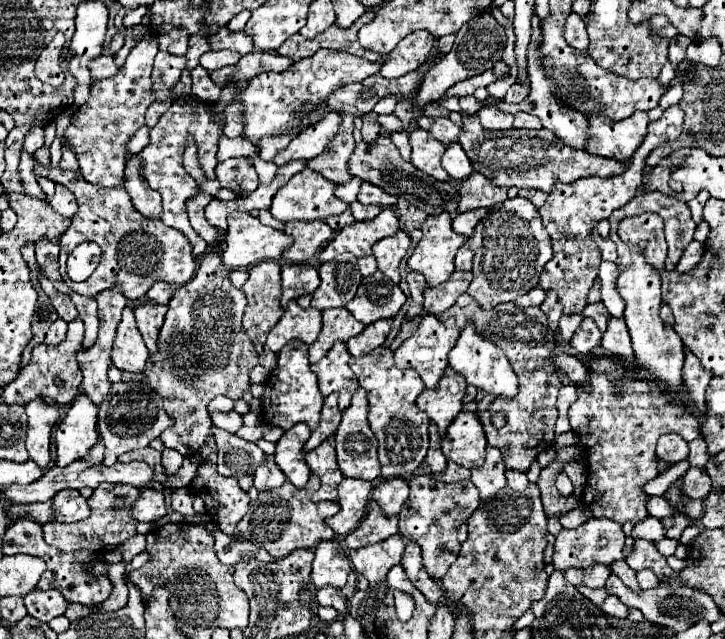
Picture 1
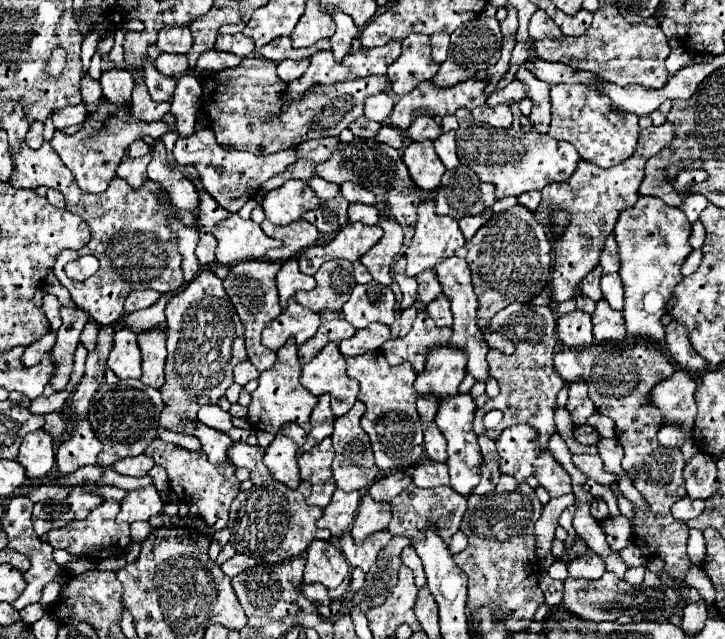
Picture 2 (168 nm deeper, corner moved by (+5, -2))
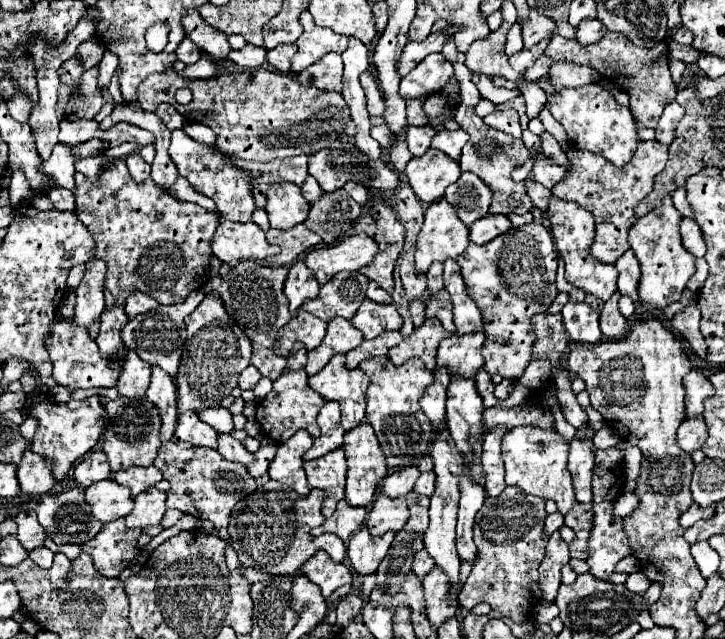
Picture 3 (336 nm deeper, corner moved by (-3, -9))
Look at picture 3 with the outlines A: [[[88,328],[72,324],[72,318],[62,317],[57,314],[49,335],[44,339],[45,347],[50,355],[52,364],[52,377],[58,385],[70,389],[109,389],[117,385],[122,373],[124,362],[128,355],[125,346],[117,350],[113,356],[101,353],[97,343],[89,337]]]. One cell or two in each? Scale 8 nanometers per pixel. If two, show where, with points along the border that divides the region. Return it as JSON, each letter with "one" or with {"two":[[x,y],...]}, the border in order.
{"A":"one"}

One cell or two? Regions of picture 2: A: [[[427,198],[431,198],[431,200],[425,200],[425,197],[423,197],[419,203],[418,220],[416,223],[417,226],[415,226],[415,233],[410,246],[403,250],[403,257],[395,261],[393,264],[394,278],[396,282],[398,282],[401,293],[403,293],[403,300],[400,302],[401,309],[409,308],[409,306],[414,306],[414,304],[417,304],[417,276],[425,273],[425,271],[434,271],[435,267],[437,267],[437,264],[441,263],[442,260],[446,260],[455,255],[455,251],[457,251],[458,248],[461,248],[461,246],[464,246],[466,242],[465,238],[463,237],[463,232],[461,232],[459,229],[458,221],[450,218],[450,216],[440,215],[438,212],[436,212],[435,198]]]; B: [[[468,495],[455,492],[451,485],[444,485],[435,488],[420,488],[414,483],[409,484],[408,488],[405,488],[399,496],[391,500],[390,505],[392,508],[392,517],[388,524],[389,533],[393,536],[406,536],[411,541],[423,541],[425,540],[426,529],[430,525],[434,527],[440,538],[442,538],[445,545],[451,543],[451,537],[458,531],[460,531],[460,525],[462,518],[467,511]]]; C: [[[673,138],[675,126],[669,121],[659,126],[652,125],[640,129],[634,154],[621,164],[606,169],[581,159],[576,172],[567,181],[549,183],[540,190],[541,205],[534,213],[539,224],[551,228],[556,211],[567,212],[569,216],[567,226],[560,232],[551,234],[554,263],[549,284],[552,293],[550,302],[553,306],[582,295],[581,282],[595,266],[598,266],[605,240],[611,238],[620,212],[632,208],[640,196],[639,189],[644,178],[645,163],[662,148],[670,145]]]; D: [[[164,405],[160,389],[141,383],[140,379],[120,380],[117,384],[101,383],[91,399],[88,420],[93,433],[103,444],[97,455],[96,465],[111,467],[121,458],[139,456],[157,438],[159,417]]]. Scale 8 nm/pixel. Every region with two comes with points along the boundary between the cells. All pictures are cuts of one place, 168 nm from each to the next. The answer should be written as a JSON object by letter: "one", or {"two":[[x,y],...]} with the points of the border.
{"A":{"two":[[403,256],[405,272],[416,277]]},"B":"one","C":"one","D":"one"}

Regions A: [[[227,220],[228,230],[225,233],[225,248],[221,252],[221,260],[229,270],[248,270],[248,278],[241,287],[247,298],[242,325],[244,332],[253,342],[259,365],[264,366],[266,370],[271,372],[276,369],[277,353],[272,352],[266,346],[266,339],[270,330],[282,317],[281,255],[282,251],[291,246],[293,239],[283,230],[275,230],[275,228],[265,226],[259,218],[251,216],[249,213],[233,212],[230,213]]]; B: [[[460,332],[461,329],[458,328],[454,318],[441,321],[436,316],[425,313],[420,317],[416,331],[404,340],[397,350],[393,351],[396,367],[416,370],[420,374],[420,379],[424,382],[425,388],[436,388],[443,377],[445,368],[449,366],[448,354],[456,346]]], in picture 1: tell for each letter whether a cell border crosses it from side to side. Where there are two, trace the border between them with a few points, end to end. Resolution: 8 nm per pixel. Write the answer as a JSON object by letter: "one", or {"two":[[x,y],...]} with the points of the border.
{"A":{"two":[[281,261],[263,260],[251,265],[247,269]]},"B":"one"}

